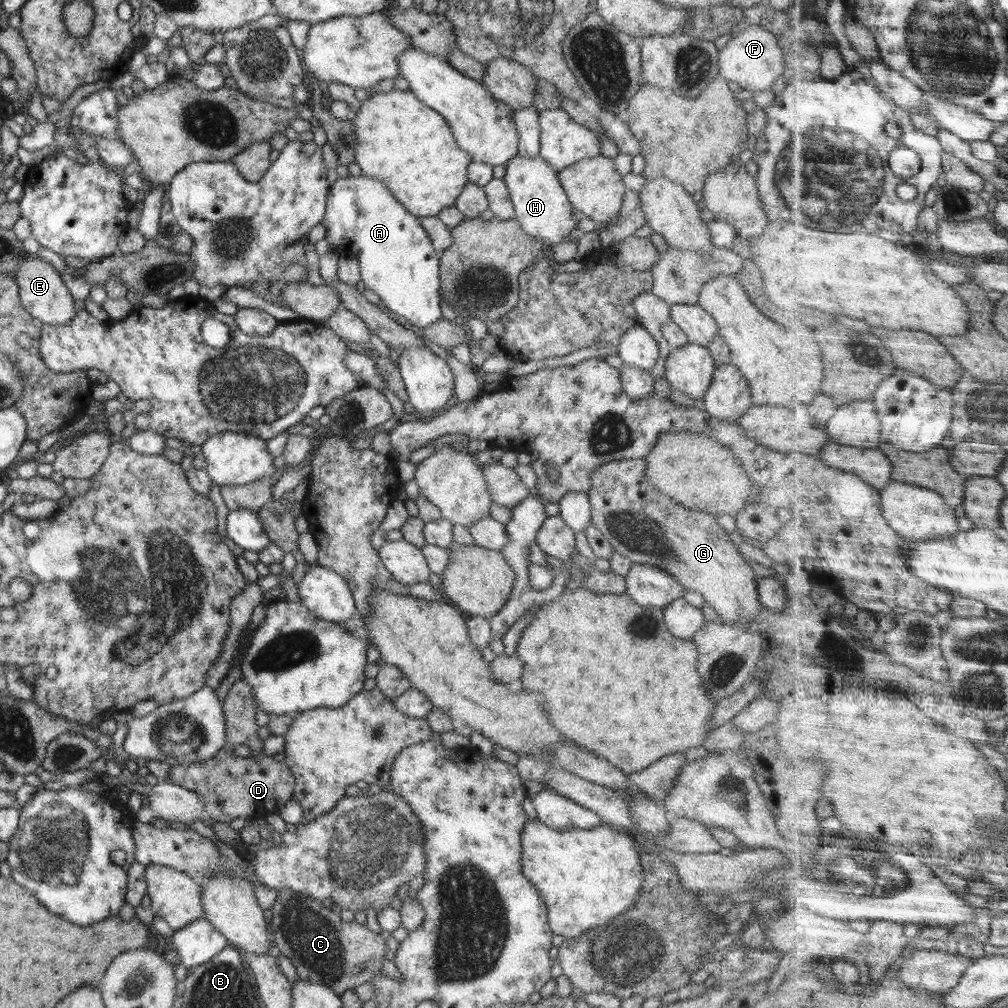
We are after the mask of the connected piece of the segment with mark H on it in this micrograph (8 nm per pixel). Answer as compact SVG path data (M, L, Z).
M516 158L506 162L504 182L508 187L515 211L516 222L523 232L536 239L542 239L551 248L558 242L568 242L569 236L578 231L577 211L569 201L560 184L557 170L542 158Z

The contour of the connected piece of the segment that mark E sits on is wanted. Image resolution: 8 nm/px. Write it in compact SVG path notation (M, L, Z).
M30 253L21 260L21 265L17 268L14 279L18 284L22 306L34 318L49 325L60 326L76 316L74 297L64 285L60 273L38 254Z

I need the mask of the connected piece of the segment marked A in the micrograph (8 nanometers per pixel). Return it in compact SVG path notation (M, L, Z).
M362 175L338 177L329 187L326 214L321 223L328 231L325 239L332 244L334 252L339 256L354 256L359 260L361 280L365 288L378 294L392 316L406 325L421 328L430 327L442 318L439 293L440 253L434 248L428 233L420 225L420 219L410 215L382 181L370 177L364 178Z

